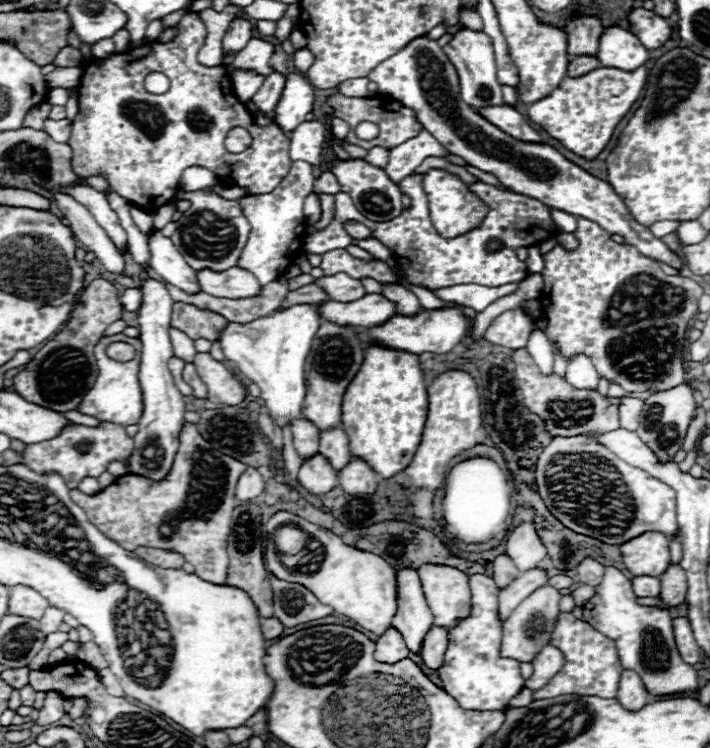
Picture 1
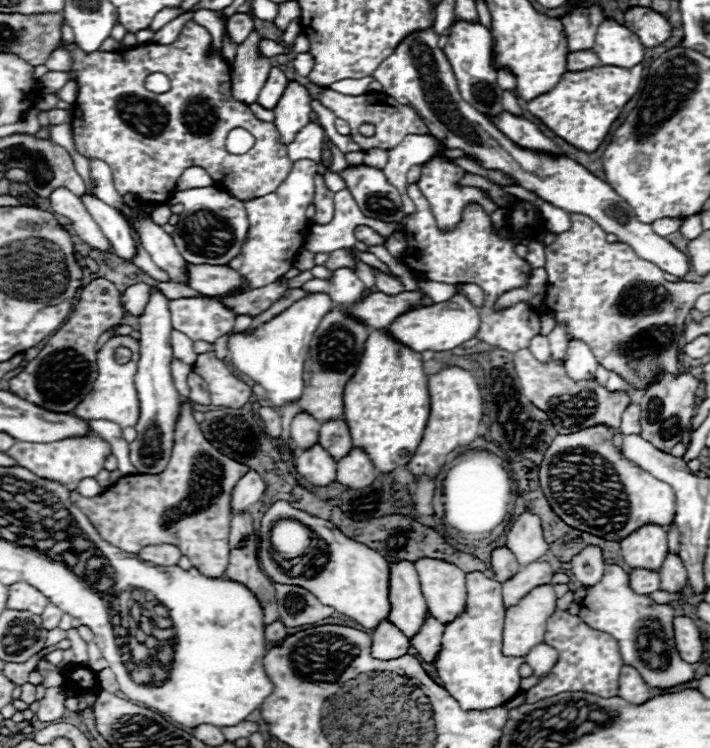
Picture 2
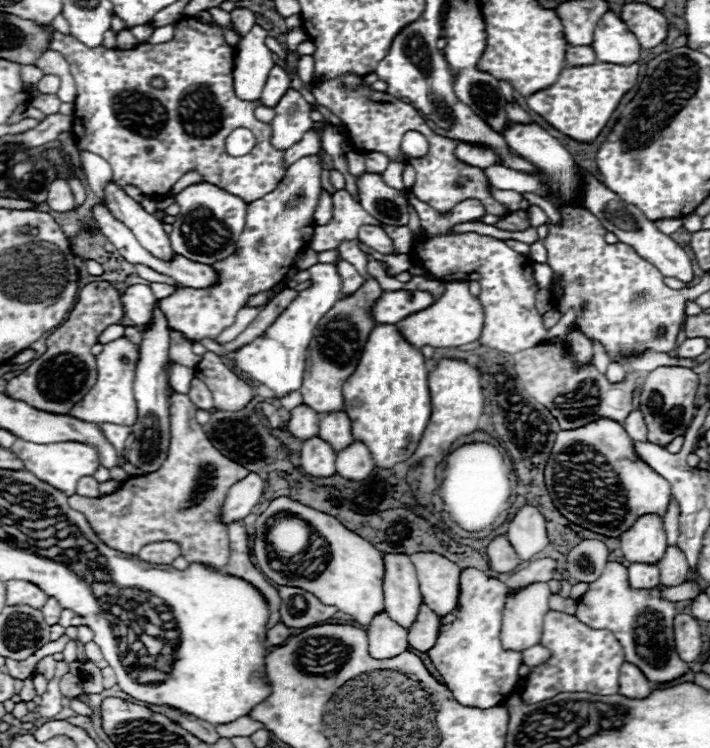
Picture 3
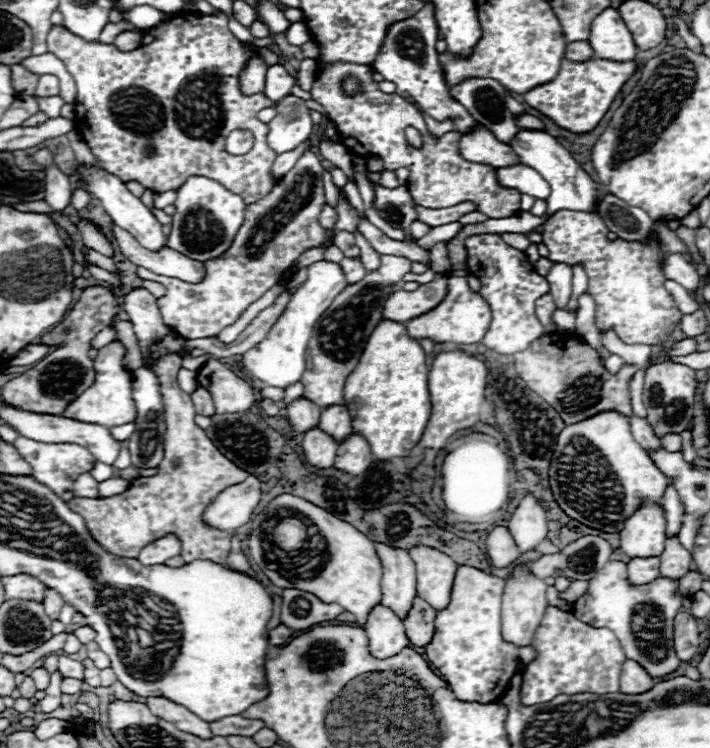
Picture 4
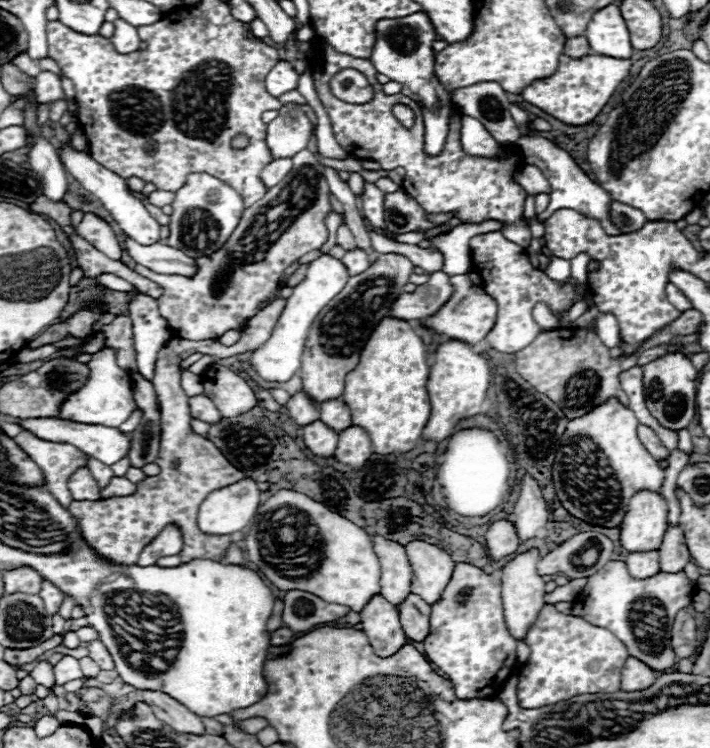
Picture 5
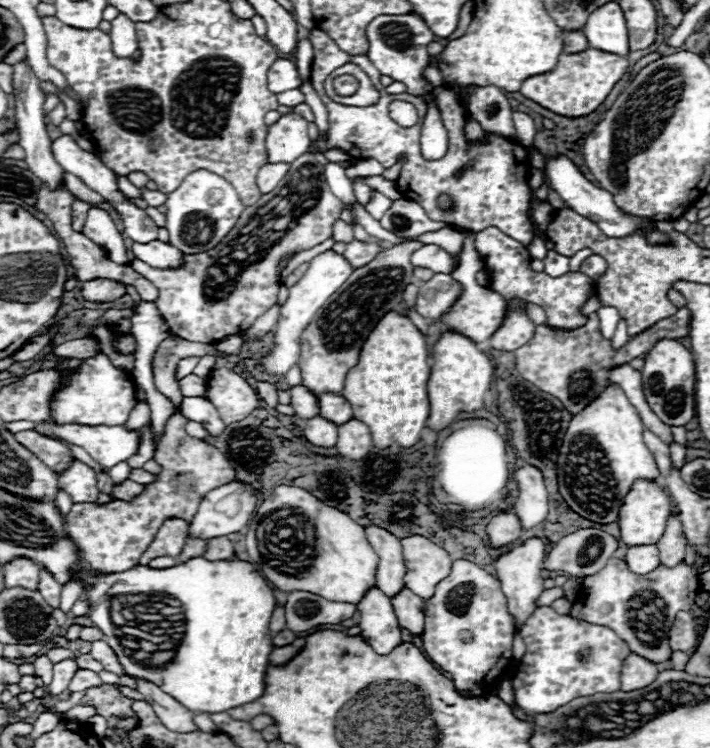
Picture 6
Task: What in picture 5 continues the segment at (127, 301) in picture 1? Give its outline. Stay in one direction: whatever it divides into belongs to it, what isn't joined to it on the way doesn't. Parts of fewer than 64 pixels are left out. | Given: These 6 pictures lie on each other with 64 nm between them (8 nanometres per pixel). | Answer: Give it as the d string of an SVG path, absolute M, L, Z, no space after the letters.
M136 292L128 304L128 316L134 324L134 348L138 354L138 372L152 380L160 348L172 336L170 326L158 312L154 298Z

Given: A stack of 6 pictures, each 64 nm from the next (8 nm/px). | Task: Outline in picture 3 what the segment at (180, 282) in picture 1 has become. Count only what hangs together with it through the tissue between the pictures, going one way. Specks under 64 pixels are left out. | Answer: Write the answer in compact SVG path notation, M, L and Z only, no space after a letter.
M114 182L106 188L106 206L114 214L114 218L124 222L134 232L134 236L144 246L144 250L148 250L154 258L166 262L172 260L170 238L164 232L162 222L156 220L152 214L148 214L136 200L128 198L124 190L120 190Z

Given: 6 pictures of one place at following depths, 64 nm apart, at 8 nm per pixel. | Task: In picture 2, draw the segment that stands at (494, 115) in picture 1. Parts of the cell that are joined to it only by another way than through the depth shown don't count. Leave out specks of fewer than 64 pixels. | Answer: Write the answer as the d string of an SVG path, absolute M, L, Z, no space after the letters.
M502 112L502 114L494 116L492 122L498 126L498 130L502 130L512 142L516 142L522 148L560 154L560 148L550 138L546 138L538 130L536 124L532 124L530 120L526 120L522 116L514 116L510 112Z

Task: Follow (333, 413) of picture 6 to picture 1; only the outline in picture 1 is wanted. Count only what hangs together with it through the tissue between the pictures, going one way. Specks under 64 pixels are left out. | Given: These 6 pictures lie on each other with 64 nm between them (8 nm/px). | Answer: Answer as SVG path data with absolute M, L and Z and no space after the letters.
M338 426L338 430L328 430L320 438L320 454L330 462L330 466L340 472L346 462L350 462L350 448L348 448L348 436Z

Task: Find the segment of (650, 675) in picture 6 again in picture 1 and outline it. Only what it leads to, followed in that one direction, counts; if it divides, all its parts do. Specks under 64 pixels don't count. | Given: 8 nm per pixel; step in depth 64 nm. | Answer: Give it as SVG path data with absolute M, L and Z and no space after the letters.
M624 670L622 678L620 678L620 690L618 690L618 702L626 708L626 710L640 710L644 708L648 702L652 702L654 698L644 690L642 680L638 678L638 674L634 674L632 670Z

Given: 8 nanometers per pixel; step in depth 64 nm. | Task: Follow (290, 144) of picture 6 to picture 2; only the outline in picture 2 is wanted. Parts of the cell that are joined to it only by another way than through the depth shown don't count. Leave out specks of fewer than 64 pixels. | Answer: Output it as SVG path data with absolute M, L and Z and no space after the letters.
M290 80L286 92L278 100L278 106L274 108L274 126L280 132L282 142L290 144L296 132L310 122L310 112L312 112L310 102L312 96L308 88L296 80Z

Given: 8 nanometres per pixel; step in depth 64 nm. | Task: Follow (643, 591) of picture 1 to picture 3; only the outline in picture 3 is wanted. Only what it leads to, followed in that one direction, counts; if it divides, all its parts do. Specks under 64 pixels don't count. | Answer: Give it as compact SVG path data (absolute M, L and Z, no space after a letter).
M630 564L628 566L628 578L630 578L630 586L636 590L650 590L650 588L660 586L658 566Z

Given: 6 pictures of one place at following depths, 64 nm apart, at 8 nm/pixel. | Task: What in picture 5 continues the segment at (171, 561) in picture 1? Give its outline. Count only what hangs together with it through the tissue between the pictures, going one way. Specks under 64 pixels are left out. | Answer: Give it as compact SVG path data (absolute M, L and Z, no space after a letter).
M166 526L166 530L162 530L162 534L158 534L158 538L154 538L154 542L150 542L140 558L138 564L140 566L154 566L160 558L164 556L176 556L182 550L182 534L178 528L174 526Z

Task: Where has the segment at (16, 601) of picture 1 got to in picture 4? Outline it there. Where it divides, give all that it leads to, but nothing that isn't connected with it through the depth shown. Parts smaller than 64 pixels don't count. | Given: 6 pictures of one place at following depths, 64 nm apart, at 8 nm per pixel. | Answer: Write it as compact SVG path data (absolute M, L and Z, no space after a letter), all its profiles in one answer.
M14 576L14 578L2 578L6 600L34 600L42 602L46 588L36 578L26 576Z

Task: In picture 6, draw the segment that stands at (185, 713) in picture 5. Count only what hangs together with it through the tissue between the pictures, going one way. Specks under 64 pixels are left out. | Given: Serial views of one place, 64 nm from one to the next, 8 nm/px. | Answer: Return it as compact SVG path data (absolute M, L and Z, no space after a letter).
M138 680L138 690L144 696L144 700L156 710L158 718L168 730L174 730L174 732L196 732L198 730L194 724L194 712L186 710L180 702L170 698L170 694L142 680Z

